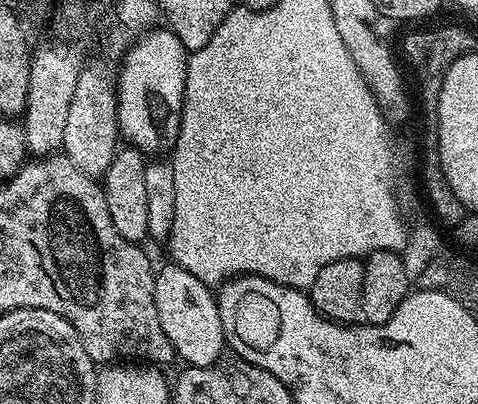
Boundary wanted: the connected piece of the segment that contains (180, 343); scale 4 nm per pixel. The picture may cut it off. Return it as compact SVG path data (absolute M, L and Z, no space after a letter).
M166 263L154 274L154 298L156 299L156 315L160 315L160 327L164 327L164 335L168 335L168 343L172 343L175 358L187 366L208 367L221 361L227 348L224 327L220 323L220 311L215 290L206 285L192 271L184 271L184 267Z

